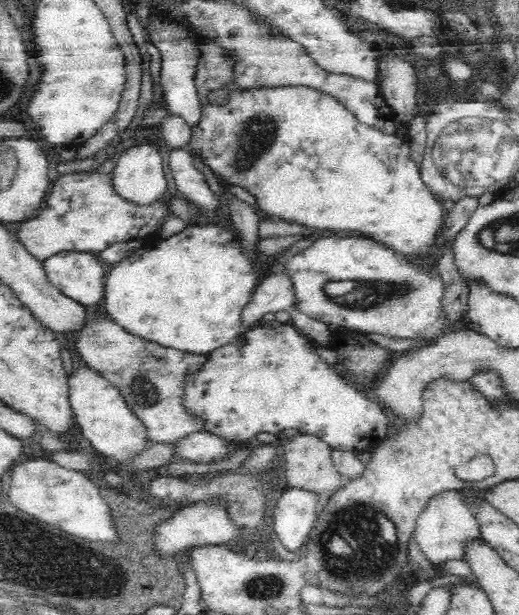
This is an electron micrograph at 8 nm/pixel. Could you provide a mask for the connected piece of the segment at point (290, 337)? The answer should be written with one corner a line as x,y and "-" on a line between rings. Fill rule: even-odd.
280,323
272,324
261,324
248,329
245,334
240,335
232,343
220,347
216,351
208,354
208,361
204,361
204,365
188,375
184,379
184,406
188,412
194,414
198,418
206,420
204,423
205,432
210,432
216,434
224,440
230,443
231,441
248,441
252,437
256,437
258,433
280,433
284,429
298,429
302,434
312,434
318,436
322,441
325,441
333,447
333,449
338,449
342,451
354,451
360,453
360,451
369,451
372,452
380,443
386,440
390,436
391,432
391,418
388,416
387,412
379,406
379,402
376,402
374,398
368,392
354,386
350,380
344,377
343,373
338,367
332,366
329,363
326,363
318,353
316,353
316,342
312,339
308,339
306,335
303,335
300,330
296,329
296,326

